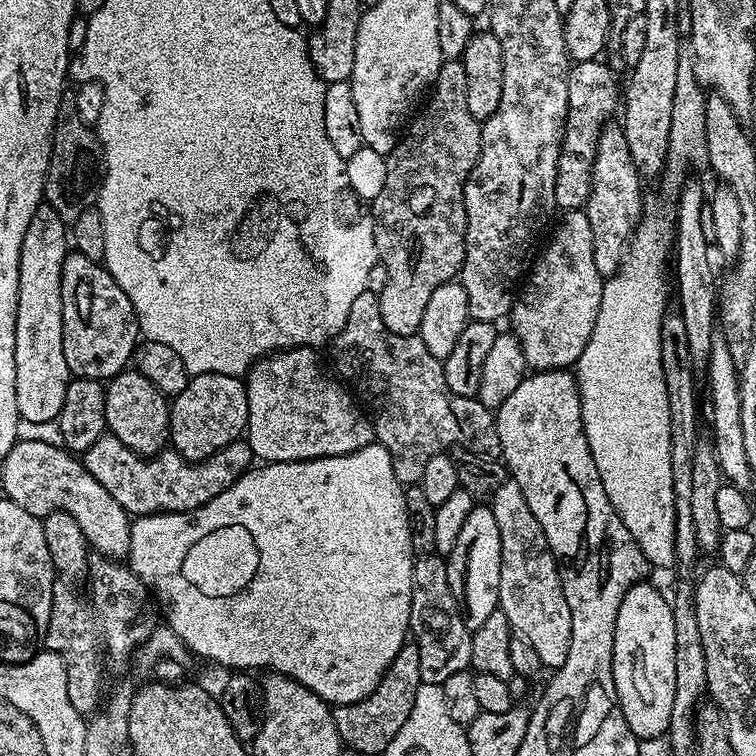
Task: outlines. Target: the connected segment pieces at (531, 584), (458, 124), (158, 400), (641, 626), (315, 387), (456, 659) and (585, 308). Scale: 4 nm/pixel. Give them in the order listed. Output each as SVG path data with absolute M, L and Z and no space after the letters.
M505 479L502 486L490 497L490 507L494 514L494 522L498 522L498 534L502 538L502 578L500 579L499 611L506 614L508 625L513 633L524 643L534 646L541 665L545 669L555 670L566 662L566 654L570 654L570 606L566 606L566 594L562 594L560 571L556 565L554 554L546 542L546 534L542 534L542 526L538 518L530 514L530 505L526 497L516 485L515 480Z
M463 59L445 60L440 65L436 83L432 85L427 100L428 105L424 109L421 107L411 117L406 131L397 139L394 150L388 153L385 162L386 182L371 205L376 215L376 254L382 268L384 264L384 276L388 279L388 285L378 292L382 322L386 322L386 330L403 336L419 333L422 313L426 310L426 302L430 302L430 294L434 294L434 290L438 290L438 286L447 280L456 280L460 275L466 242L464 183L468 181L480 153L481 121L476 120L474 114L470 114L470 106L466 106Z
M125 370L112 377L106 384L107 431L117 436L123 444L130 446L145 458L165 451L169 443L168 413L169 401L141 372Z
M647 582L632 585L618 606L612 677L620 712L637 740L664 736L670 726L670 710L674 710L674 614L669 597Z
M312 346L285 348L260 357L248 369L246 439L257 461L277 464L341 456L373 443L372 422L365 409L331 371L320 365L316 352Z
M443 555L416 556L412 561L412 601L408 631L411 643L418 650L421 684L444 685L446 678L465 671L471 665L472 633L464 624L460 606L450 590L448 566Z
M583 210L564 212L561 217L544 253L537 260L535 257L510 313L511 335L522 346L525 365L537 372L548 372L551 368L568 370L576 365L590 342L598 306L602 306L605 277L594 266L590 218Z

